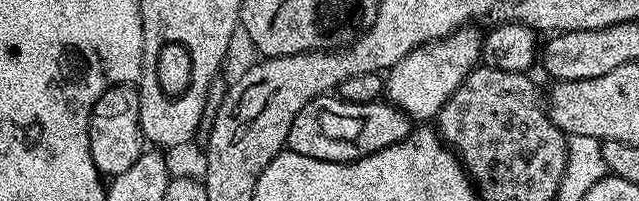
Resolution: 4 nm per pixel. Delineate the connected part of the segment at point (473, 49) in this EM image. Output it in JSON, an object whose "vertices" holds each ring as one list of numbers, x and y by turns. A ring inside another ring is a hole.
{"vertices":[[465,28,450,38,428,42,425,46,414,48,414,52,398,60,398,64,394,64,384,78,384,94,387,101,413,120,435,119,446,100,454,96,458,84,462,84,462,80,466,80,468,73,476,69,481,61,482,34,476,30,479,29]]}

